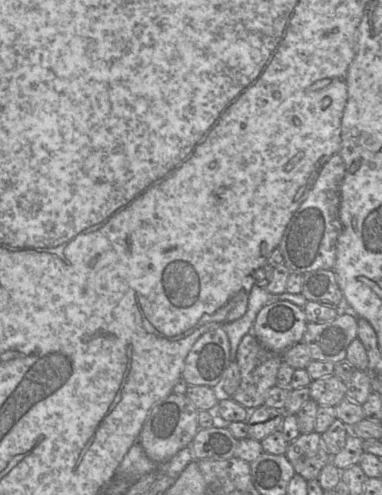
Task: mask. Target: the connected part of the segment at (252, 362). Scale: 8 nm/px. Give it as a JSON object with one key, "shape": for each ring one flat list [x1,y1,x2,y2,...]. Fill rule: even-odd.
{"shape":[[251,332,242,338,237,350,236,362,240,370,240,385,231,398,248,410,264,405,268,391,276,386,282,355,265,348]]}

